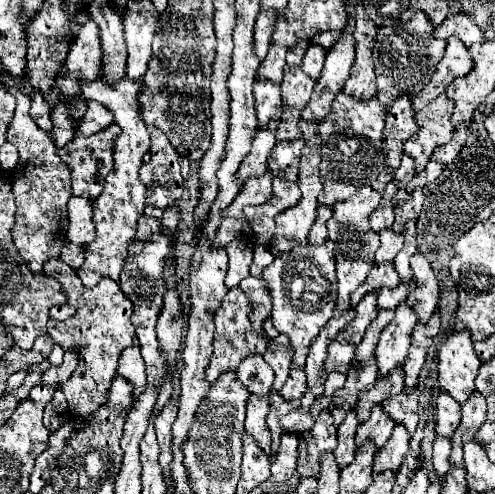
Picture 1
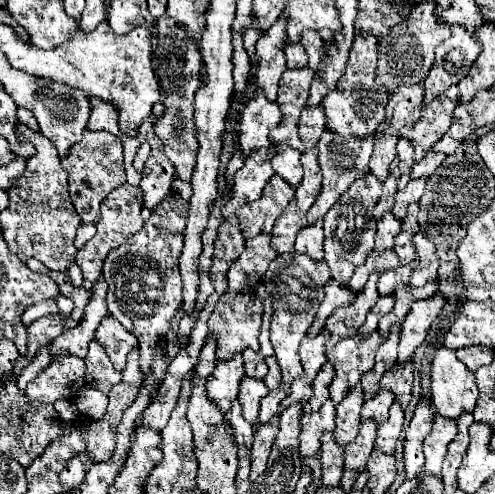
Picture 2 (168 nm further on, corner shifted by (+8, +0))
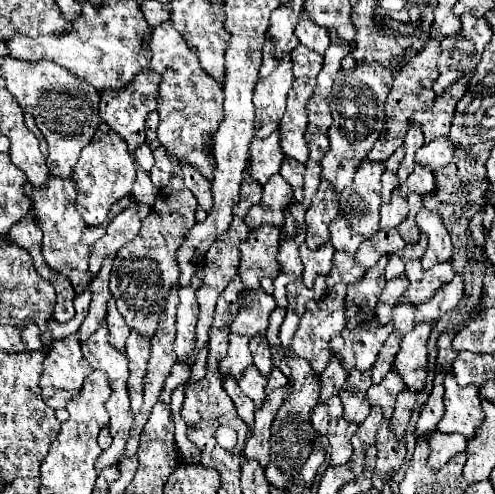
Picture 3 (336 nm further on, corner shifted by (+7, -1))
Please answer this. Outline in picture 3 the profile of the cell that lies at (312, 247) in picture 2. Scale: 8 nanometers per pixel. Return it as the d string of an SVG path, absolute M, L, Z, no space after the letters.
M301 245L301 259L303 259L303 283L311 289L317 275L329 275L333 267L333 245L323 245L317 251L311 251L307 245Z

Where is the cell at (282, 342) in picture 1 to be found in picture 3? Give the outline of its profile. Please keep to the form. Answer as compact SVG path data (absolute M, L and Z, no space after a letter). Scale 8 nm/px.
M273 367L273 371L269 373L269 383L267 383L267 387L265 387L265 393L269 395L271 391L275 391L277 387L283 387L283 385L287 385L287 377L281 373L281 369Z

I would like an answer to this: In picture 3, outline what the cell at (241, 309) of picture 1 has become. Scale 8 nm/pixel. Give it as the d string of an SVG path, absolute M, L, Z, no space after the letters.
M261 287L253 291L241 293L241 305L235 321L231 323L231 333L255 337L257 333L265 333L269 327L269 315L277 307L275 297L267 295Z

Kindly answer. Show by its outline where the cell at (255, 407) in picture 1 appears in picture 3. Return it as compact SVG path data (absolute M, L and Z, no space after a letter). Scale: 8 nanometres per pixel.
M251 365L239 379L239 387L241 391L251 397L255 401L257 407L261 407L265 403L265 385L267 385L267 377L259 373L259 369L255 365Z

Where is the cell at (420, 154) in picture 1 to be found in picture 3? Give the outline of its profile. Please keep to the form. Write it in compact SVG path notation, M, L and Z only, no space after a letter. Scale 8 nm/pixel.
M475 71L461 77L449 89L445 89L443 95L436 98L431 109L421 110L411 117L411 121L416 121L417 125L421 125L424 143L429 143L437 137L449 135L456 104L466 93L467 85L473 75L475 75Z

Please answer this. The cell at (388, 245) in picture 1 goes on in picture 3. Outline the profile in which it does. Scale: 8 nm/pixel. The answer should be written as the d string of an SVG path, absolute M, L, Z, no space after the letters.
M399 187L393 189L391 201L381 205L381 229L395 229L407 217L407 211L409 211L407 199L401 197Z

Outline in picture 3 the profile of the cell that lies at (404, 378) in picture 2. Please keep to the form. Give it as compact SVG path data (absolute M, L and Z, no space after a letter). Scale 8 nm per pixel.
M433 321L417 323L415 329L403 337L401 351L397 353L395 363L393 363L393 371L401 373L407 389L421 391L425 387L427 355L429 355L427 341L429 341L433 325L435 325Z

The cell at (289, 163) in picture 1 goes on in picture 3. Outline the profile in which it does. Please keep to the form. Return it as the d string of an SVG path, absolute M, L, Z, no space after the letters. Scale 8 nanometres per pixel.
M283 159L279 173L287 179L287 183L293 187L293 203L299 203L303 197L303 175L305 167L293 159Z

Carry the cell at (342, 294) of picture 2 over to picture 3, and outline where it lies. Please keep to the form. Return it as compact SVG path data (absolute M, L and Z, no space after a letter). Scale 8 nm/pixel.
M337 251L335 253L335 265L327 277L327 287L331 289L337 283L353 283L359 281L365 275L365 267L361 263L357 263L353 257L349 257L347 253Z

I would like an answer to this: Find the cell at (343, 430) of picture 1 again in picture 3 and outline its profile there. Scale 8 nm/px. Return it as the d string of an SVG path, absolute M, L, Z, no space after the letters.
M353 369L347 379L345 385L341 387L341 401L345 407L345 419L347 421L365 421L365 417L369 415L369 401L367 401L367 389L373 385L371 381L371 371L357 371Z

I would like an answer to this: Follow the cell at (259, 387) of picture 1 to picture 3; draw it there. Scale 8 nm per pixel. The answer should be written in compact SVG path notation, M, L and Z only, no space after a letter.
M257 335L251 339L249 343L251 347L251 353L253 353L253 359L255 359L255 365L261 373L269 375L271 369L273 369L273 363L271 363L271 351L269 351L269 343L263 335Z

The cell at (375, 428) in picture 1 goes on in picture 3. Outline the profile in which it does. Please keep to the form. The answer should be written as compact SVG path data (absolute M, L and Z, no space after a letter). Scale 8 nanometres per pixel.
M389 371L387 377L379 385L371 385L367 389L369 403L379 405L383 409L383 415L391 417L393 409L395 409L395 399L397 399L397 395L401 393L403 387L405 387L405 383L403 383L401 375L395 373L395 371Z

